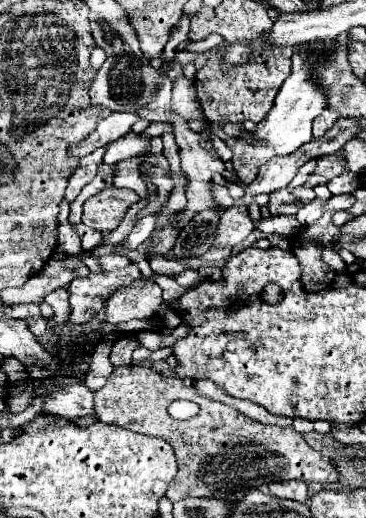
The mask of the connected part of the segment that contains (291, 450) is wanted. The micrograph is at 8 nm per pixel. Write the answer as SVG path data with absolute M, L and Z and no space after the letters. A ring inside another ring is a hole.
M119 366L111 372L107 384L95 392L95 412L97 420L105 424L127 426L129 430L165 438L177 456L179 472L167 488L167 498L171 502L187 496L207 496L221 500L239 500L247 490L259 490L271 482L335 482L337 474L329 464L329 458L311 450L293 426L275 426L261 424L245 414L237 412L231 406L209 400L201 396L193 386L185 386L181 378L165 378L151 366ZM175 400L191 400L199 404L199 414L191 420L179 422L169 416L167 408ZM215 430L221 430L221 456L211 458L207 464L201 464L199 452L203 446L215 450L217 436Z

